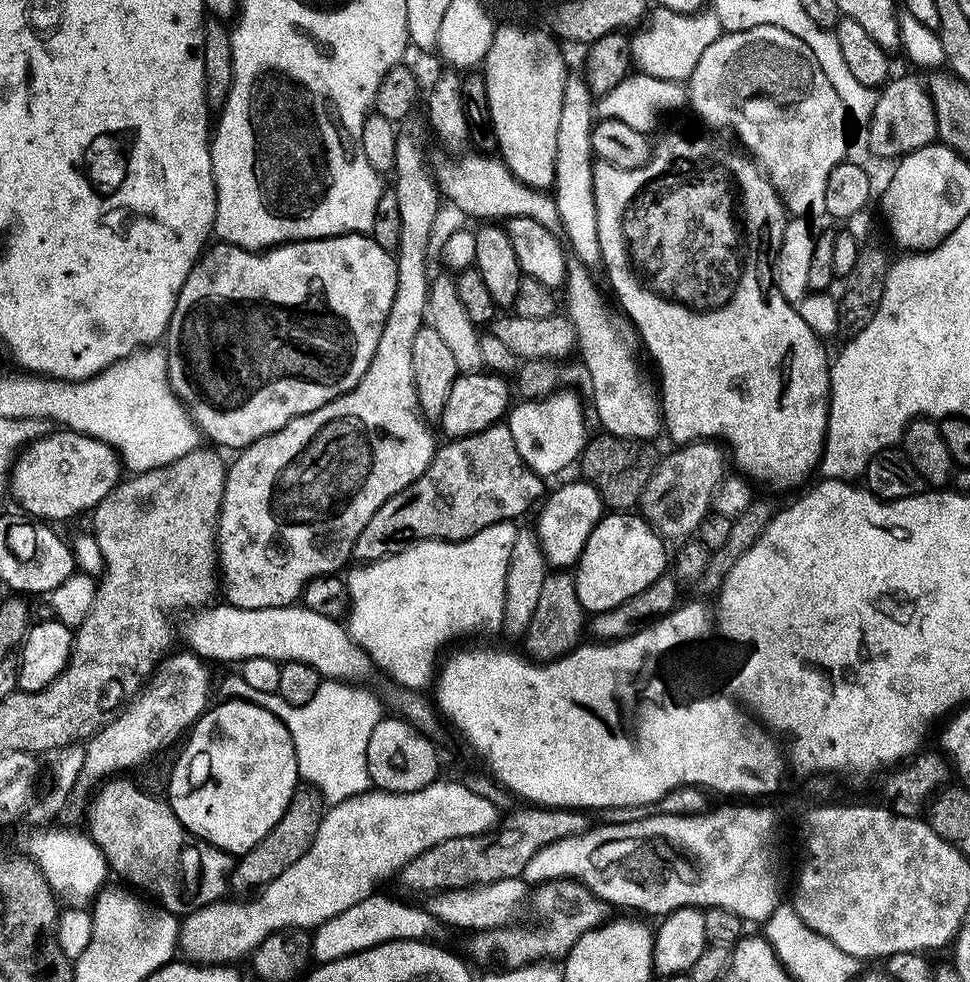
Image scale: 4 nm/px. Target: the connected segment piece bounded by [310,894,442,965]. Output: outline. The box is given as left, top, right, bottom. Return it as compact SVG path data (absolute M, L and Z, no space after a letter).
M373 894L362 902L350 906L350 910L342 910L334 918L322 922L310 936L310 956L316 959L317 965L329 964L332 960L341 960L343 956L353 956L356 952L365 952L368 948L377 948L380 944L389 944L392 940L424 940L432 938L436 931L441 931L442 925L427 907L411 908L398 900L391 900L388 896Z

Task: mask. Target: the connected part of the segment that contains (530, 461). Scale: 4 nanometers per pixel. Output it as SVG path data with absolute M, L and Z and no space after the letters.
M557 390L551 396L543 400L524 400L518 403L507 413L506 423L510 434L514 440L514 446L522 458L522 462L532 472L537 472L541 478L556 476L563 468L568 468L581 459L586 448L584 440L584 412L580 409L580 400L576 396L571 396L568 392Z

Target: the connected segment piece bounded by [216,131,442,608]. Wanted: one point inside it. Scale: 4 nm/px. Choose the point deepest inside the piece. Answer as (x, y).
(295, 501)

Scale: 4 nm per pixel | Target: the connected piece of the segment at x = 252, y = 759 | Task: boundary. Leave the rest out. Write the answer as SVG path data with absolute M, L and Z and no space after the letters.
M228 700L225 704L209 707L204 715L192 725L187 733L188 741L184 744L184 749L180 752L180 757L170 768L168 777L168 790L166 793L167 803L172 805L172 812L178 818L178 822L186 831L192 833L197 841L210 844L214 848L219 848L221 852L229 854L243 854L248 852L256 843L262 842L262 838L269 834L271 828L283 816L288 803L298 789L298 773L296 771L296 755L294 754L294 742L286 730L286 726L278 717L275 711L267 712L264 708L259 708L256 704L251 704L248 700Z

